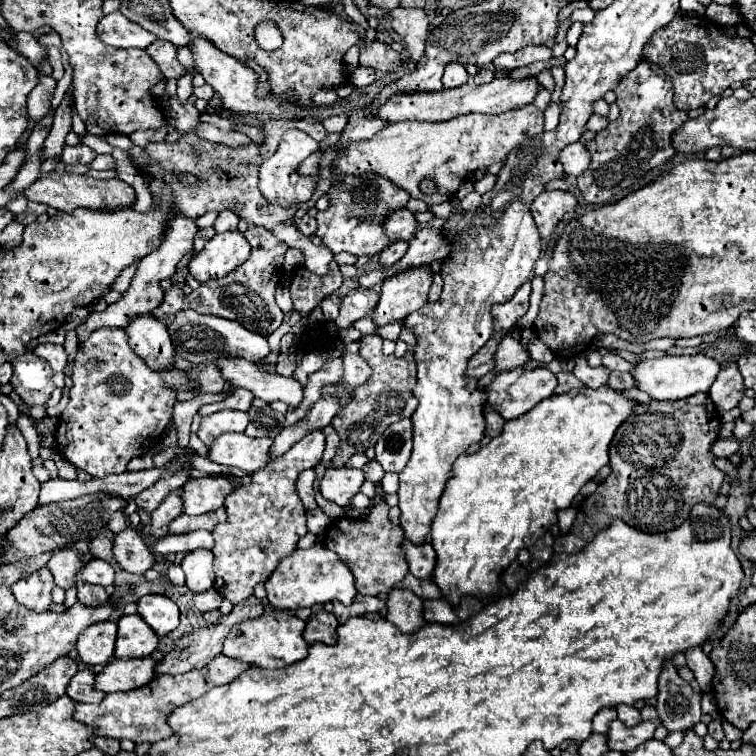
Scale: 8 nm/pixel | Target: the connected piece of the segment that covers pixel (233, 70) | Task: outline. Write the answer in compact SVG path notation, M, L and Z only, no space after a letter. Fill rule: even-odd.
M191 35L191 55L193 55L193 63L197 67L197 71L203 75L205 83L211 85L215 89L215 93L221 95L223 107L237 111L237 113L261 113L261 111L269 111L275 119L299 119L305 117L303 111L299 111L297 107L285 103L285 101L277 101L275 97L257 97L255 95L255 85L257 85L257 73L253 69L249 69L247 65L243 65L241 61L237 61L235 57L223 53L221 49L217 49L215 45L211 45L209 39L199 37L199 35Z

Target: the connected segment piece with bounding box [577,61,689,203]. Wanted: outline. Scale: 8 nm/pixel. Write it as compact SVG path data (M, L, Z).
M641 61L621 79L621 83L617 83L613 91L617 95L615 103L619 105L621 115L615 123L609 123L603 131L599 131L595 139L585 143L591 163L587 171L577 177L579 191L587 203L611 203L619 199L641 175L669 161L677 153L671 135L689 119L687 113L675 109L671 79L667 79L657 65Z

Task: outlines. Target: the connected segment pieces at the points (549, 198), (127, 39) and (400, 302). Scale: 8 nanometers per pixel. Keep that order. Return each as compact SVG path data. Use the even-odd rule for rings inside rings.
M543 191L531 203L531 215L543 239L549 239L555 231L555 225L569 211L575 211L577 197L571 191Z
M119 11L105 15L97 25L97 35L111 47L127 49L127 47L139 47L147 49L157 37L149 31L145 31L141 25L129 21Z
M429 265L413 267L387 277L381 285L381 299L375 307L373 321L377 325L387 325L391 321L401 321L415 309L427 303L427 293L433 283L433 273Z

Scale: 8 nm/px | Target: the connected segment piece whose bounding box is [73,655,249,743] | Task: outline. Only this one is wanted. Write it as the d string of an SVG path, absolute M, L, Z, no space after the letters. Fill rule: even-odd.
M219 655L219 657L215 657L215 661L211 661L203 669L193 669L183 675L159 675L145 687L125 691L125 693L121 693L121 691L107 693L103 697L103 701L97 705L75 701L73 717L85 725L91 725L95 729L95 735L99 735L99 737L113 737L119 741L129 739L133 743L155 743L159 739L173 735L173 729L169 727L167 719L175 707L201 697L201 693L207 691L205 687L231 683L231 679L237 679L247 669L249 669L249 665L245 665L243 661L231 661L229 657Z

